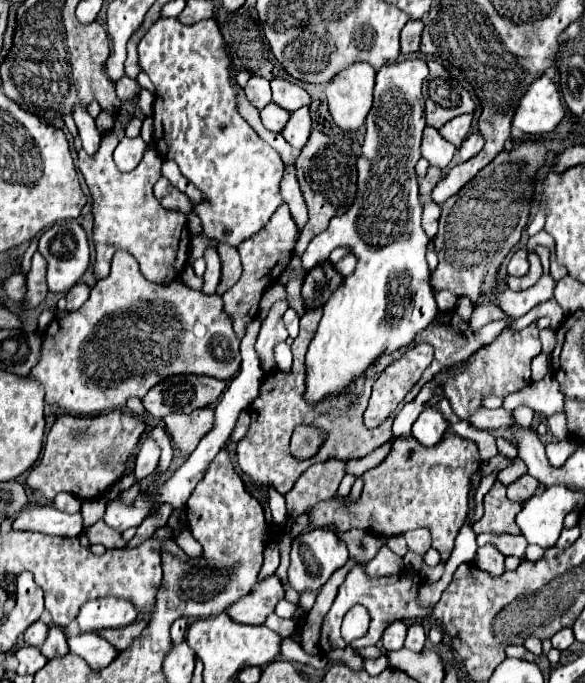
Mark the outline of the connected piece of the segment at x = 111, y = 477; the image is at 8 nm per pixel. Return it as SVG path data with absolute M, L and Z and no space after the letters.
M118 409L98 417L62 415L52 425L42 455L32 467L26 485L42 491L48 501L60 491L68 491L78 499L96 499L122 475L124 463L134 453L144 427L142 419Z

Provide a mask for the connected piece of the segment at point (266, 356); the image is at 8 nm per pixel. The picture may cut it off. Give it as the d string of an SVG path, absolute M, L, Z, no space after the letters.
M274 303L266 321L262 321L262 327L260 327L254 347L260 357L264 373L274 373L278 369L276 361L274 361L274 347L288 339L288 331L282 323L282 315L286 309L288 309L288 303Z

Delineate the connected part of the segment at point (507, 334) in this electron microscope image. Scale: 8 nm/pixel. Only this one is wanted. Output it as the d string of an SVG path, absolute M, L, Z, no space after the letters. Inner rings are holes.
M536 323L528 325L522 331L508 331L504 329L496 341L492 341L490 345L486 345L484 349L480 349L466 365L460 373L456 373L452 379L448 379L444 383L444 393L452 403L454 413L460 419L470 419L470 415L474 415L480 407L482 407L482 399L488 395L496 395L496 397L506 397L508 393L520 391L524 385L530 383L530 361L532 357L536 357L540 353L540 339L538 339L538 327Z

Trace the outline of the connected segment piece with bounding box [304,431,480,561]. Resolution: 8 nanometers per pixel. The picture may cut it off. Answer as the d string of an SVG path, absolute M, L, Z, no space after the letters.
M446 431L442 441L434 447L420 445L420 441L412 435L396 437L388 457L380 465L362 473L364 489L358 503L350 505L350 509L334 503L332 499L316 503L312 509L308 509L312 523L304 531L320 525L334 525L338 531L364 529L382 537L394 537L416 527L426 527L432 533L432 547L438 549L442 561L446 561L452 553L458 529L466 519L468 491L472 485L472 475L478 467L478 445L450 431Z

